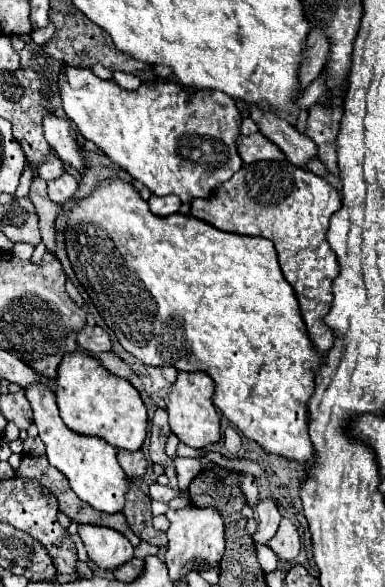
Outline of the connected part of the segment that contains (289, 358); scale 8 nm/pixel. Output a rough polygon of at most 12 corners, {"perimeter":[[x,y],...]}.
{"perimeter":[[105,180],[69,260],[143,364],[207,372],[313,466],[313,350],[271,240]]}

